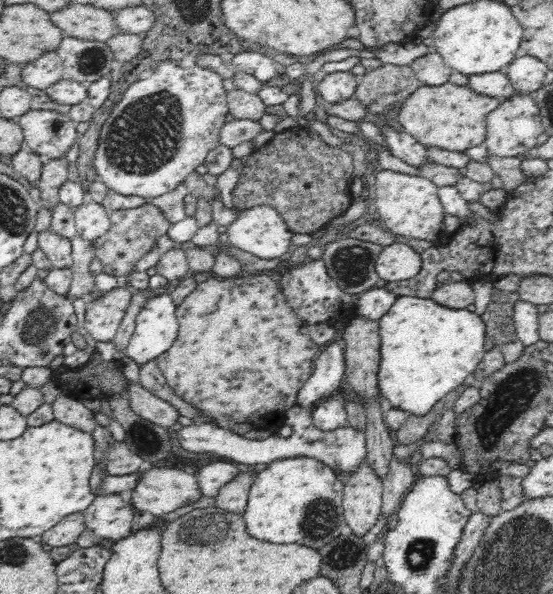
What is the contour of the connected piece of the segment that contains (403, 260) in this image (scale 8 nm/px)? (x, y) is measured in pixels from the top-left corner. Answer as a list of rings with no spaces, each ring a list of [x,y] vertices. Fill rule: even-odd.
[[[399,240],[382,250],[382,253],[375,261],[375,273],[380,283],[404,281],[413,278],[420,271],[421,265],[420,254],[412,250],[406,243],[406,240]]]

